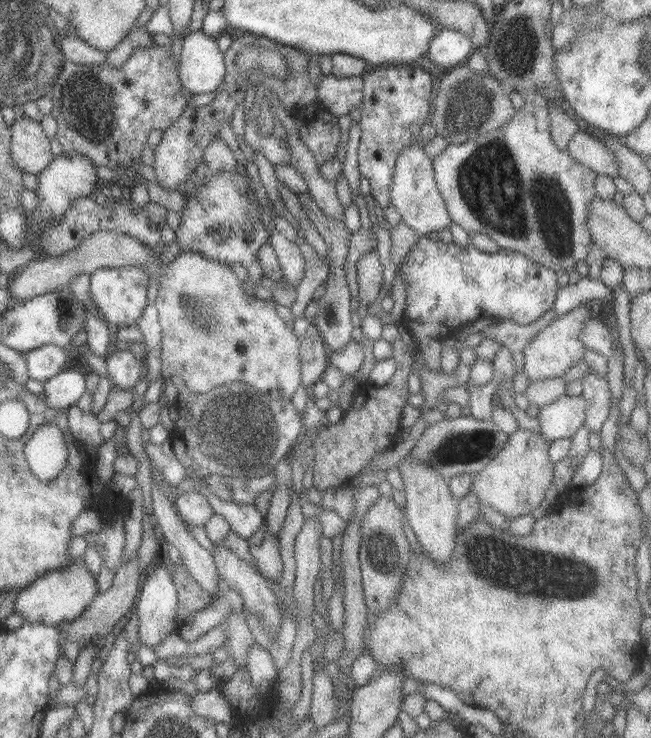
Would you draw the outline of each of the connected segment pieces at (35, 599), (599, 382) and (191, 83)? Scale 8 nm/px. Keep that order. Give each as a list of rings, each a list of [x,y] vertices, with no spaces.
[[[72,559],[69,566],[60,570],[51,570],[40,578],[35,579],[27,588],[14,594],[12,614],[18,614],[24,622],[42,622],[43,624],[58,626],[68,623],[81,614],[95,598],[97,582],[83,565],[83,559]]]
[[[587,372],[580,378],[580,384],[580,397],[586,404],[584,426],[588,432],[599,432],[612,404],[607,381],[604,377]]]
[[[200,31],[187,34],[183,38],[177,74],[181,88],[189,90],[192,95],[209,93],[218,88],[225,74],[225,65],[223,53],[219,52],[214,38],[209,38]]]

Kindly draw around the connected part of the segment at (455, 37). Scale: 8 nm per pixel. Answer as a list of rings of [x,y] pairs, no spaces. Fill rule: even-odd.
[[[441,29],[441,32],[433,36],[425,50],[425,58],[437,66],[450,70],[464,64],[471,55],[470,41],[459,32],[450,29]]]

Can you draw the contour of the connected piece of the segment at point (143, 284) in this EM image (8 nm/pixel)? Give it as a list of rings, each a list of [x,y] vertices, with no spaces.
[[[141,267],[100,268],[89,275],[88,292],[96,312],[106,323],[130,326],[141,316],[146,305],[148,272]]]

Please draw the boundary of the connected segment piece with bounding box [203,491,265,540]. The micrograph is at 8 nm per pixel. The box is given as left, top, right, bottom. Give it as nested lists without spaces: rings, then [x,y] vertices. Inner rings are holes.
[[[203,491],[213,515],[221,516],[230,530],[241,539],[255,535],[265,522],[253,504],[241,505],[219,500],[215,494]]]

